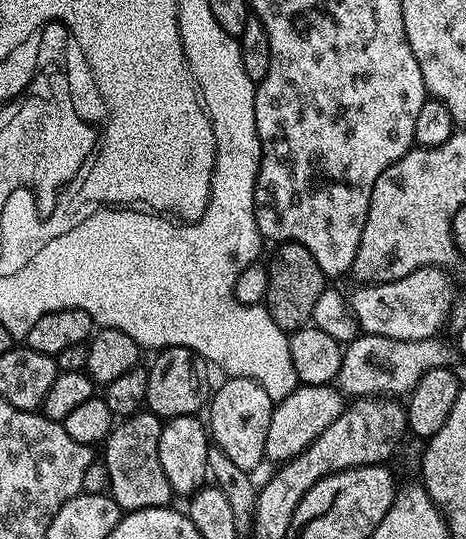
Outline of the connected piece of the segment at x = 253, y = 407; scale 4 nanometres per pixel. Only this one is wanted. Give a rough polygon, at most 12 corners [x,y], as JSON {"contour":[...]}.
{"contour":[[233,376],[209,400],[209,434],[250,473],[265,460],[273,402]]}

